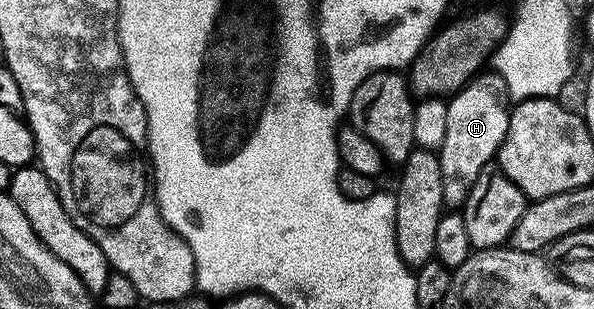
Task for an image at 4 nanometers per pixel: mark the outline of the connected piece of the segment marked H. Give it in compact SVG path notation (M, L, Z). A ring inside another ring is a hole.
M490 75L468 84L447 105L449 131L445 146L437 153L437 171L441 178L445 178L445 190L467 190L474 197L484 179L483 171L496 163L501 146L509 134L511 112L503 105L505 85L498 75Z

